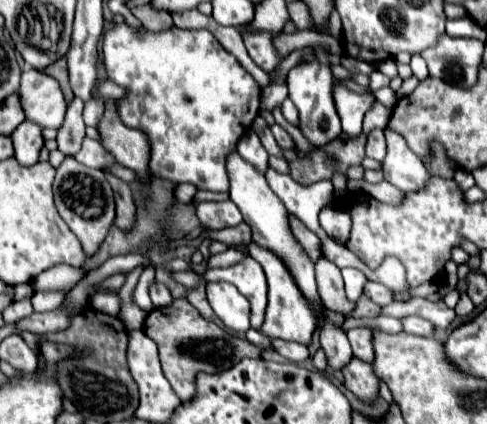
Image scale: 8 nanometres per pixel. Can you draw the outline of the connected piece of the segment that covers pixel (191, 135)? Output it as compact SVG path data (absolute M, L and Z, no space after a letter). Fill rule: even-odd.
M119 23L103 35L103 63L107 77L125 89L125 97L117 99L119 119L131 129L143 129L149 139L151 173L175 185L191 183L197 189L227 193L227 153L237 151L237 141L257 117L261 99L261 85L239 65L239 61L235 61L207 29L183 31L173 27L161 33L143 31L137 35L131 27Z

